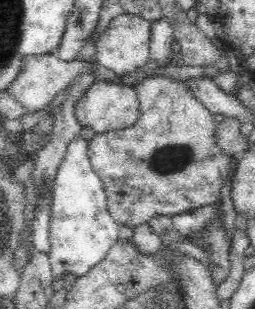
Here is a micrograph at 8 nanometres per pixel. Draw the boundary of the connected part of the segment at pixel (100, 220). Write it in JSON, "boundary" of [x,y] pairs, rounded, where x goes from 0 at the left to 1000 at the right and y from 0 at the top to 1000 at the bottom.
{"boundary":[[[290,447],[275,460],[243,524],[227,537],[200,602],[204,654],[196,676],[196,871],[204,871],[204,935],[212,945],[255,932],[251,896],[267,887],[298,903],[337,893],[424,822],[431,799],[467,773],[467,725],[435,702],[420,670],[420,628],[404,605],[404,583],[365,550],[345,511],[349,460],[322,447]]]}

